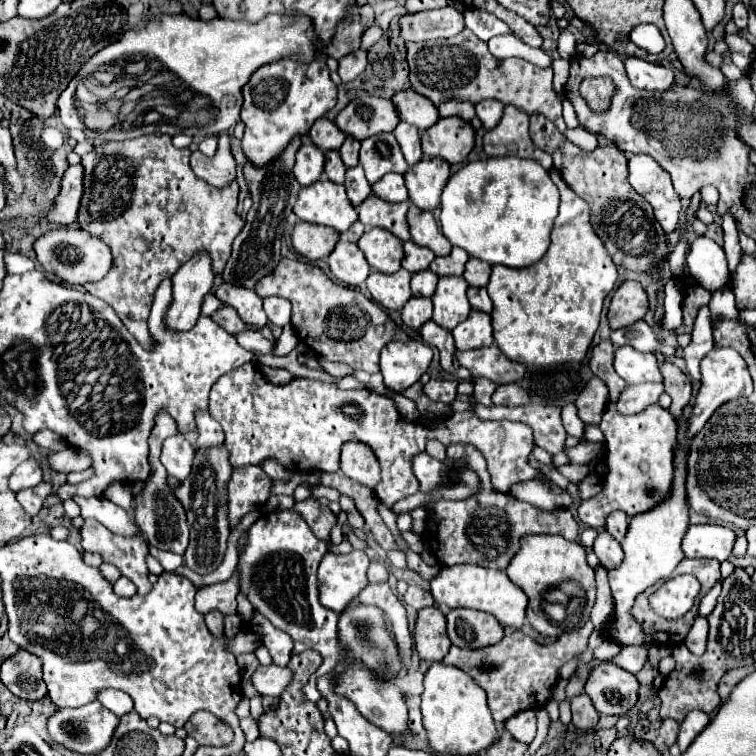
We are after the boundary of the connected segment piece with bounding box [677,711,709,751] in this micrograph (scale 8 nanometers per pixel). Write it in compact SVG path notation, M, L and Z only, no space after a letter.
M691 711L685 721L681 723L681 731L679 731L679 737L677 737L677 745L681 751L685 751L693 739L705 729L705 725L709 725L709 715L703 713L703 711Z

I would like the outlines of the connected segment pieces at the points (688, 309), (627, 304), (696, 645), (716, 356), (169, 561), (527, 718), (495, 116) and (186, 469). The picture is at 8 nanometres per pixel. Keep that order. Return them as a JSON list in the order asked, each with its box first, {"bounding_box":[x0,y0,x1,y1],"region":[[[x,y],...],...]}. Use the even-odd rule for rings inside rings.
[{"bounding_box":[673,281,711,335],"region":[[[691,281],[685,285],[683,291],[683,325],[677,327],[673,331],[673,335],[681,335],[681,333],[691,333],[693,331],[693,323],[697,317],[697,311],[707,305],[711,299],[711,291],[703,289],[697,281]]]},{"bounding_box":[607,281,649,329],"region":[[[625,281],[613,293],[607,319],[611,329],[621,329],[633,325],[633,321],[643,319],[647,311],[649,311],[649,301],[643,287],[637,281]]]},{"bounding_box":[685,617,709,655],"region":[[[697,617],[687,639],[685,639],[685,647],[693,653],[693,655],[703,655],[705,649],[707,649],[707,631],[709,631],[709,625],[707,625],[707,619],[705,617]]]},{"bounding_box":[689,347,753,437],"region":[[[721,347],[721,349],[715,349],[711,351],[709,355],[703,357],[701,361],[701,375],[703,375],[703,381],[701,381],[701,389],[697,393],[697,403],[693,407],[693,415],[689,419],[689,437],[693,437],[699,429],[703,429],[703,425],[709,421],[709,417],[725,403],[729,401],[735,401],[739,397],[749,397],[753,393],[753,381],[751,381],[751,375],[747,371],[747,363],[745,359],[731,347]]]},{"bounding_box":[149,547,185,571],"region":[[[149,547],[151,549],[151,555],[165,567],[165,571],[175,571],[177,567],[181,567],[185,563],[183,555],[175,555],[175,553],[169,553],[169,551],[161,551],[157,547]]]},{"bounding_box":[505,713,537,743],"region":[[[517,713],[505,723],[505,729],[521,743],[531,743],[537,731],[537,717],[535,713]]]},{"bounding_box":[475,99,503,131],"region":[[[485,99],[485,101],[479,101],[475,105],[475,111],[477,111],[477,117],[481,119],[483,127],[489,131],[497,125],[497,121],[501,119],[501,113],[503,113],[503,105],[501,101],[495,101],[495,99]]]},{"bounding_box":[161,435,195,479],"region":[[[183,435],[169,437],[163,443],[161,463],[165,465],[167,473],[177,479],[185,479],[191,473],[193,457],[195,457],[195,447]]]}]

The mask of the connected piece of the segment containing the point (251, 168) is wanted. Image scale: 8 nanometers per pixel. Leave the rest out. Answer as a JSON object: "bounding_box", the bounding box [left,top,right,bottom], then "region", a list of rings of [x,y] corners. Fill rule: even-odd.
{"bounding_box":[223,135,303,289],"region":[[[301,135],[293,137],[293,141],[287,145],[287,149],[263,167],[255,167],[251,161],[245,163],[243,173],[245,173],[245,181],[249,185],[253,207],[249,209],[249,213],[245,217],[245,227],[243,227],[241,235],[233,241],[233,251],[231,251],[231,257],[225,265],[225,271],[223,271],[225,283],[253,289],[255,283],[261,277],[265,277],[265,273],[271,273],[273,267],[279,263],[283,225],[285,225],[287,215],[293,209],[293,203],[297,199],[299,189],[301,189],[301,185],[297,183],[297,179],[293,175],[295,153],[301,147],[301,143],[303,143]]]}

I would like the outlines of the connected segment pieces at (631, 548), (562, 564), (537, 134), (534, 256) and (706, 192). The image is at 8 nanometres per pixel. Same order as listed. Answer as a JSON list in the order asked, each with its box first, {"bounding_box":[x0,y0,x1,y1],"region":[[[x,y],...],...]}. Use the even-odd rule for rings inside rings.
[{"bounding_box":[607,447,689,645],"region":[[[677,447],[675,453],[675,483],[673,483],[673,495],[669,495],[657,509],[651,509],[649,513],[641,513],[641,517],[633,517],[629,525],[629,533],[625,541],[621,541],[621,547],[625,551],[623,563],[609,571],[609,583],[615,599],[615,615],[613,621],[607,627],[607,635],[611,641],[619,645],[651,645],[651,637],[643,633],[641,625],[635,623],[635,619],[629,615],[635,597],[645,591],[647,587],[655,585],[659,579],[673,577],[675,567],[683,559],[681,541],[689,527],[689,505],[685,495],[685,467],[687,467],[687,453]]]},{"bounding_box":[505,535,595,635],"region":[[[525,535],[525,537],[521,537],[521,549],[515,553],[515,557],[511,559],[505,573],[529,597],[527,619],[529,619],[531,627],[535,631],[539,631],[541,635],[559,635],[561,633],[561,627],[555,625],[553,621],[549,621],[549,617],[543,611],[543,595],[551,587],[559,585],[561,581],[573,579],[575,583],[579,583],[585,589],[589,605],[591,605],[591,599],[595,597],[595,571],[587,563],[585,549],[577,541],[565,541],[559,535]]]},{"bounding_box":[529,113,667,275],"region":[[[541,113],[531,115],[529,127],[531,141],[553,157],[555,169],[565,177],[567,185],[589,203],[591,221],[605,243],[615,265],[627,267],[631,271],[645,271],[649,275],[657,273],[655,265],[663,261],[667,253],[667,237],[653,217],[653,209],[627,181],[627,157],[615,145],[598,146],[595,151],[581,151],[577,145],[567,141],[553,121]],[[625,201],[625,203],[617,203]]]},{"bounding_box":[439,157,559,267],"region":[[[493,157],[485,161],[471,161],[449,177],[447,187],[441,195],[439,221],[443,235],[451,241],[451,245],[465,249],[471,257],[489,261],[491,265],[501,263],[507,267],[527,267],[531,263],[537,263],[545,255],[553,219],[557,217],[557,207],[559,189],[537,161],[521,157]]]},{"bounding_box":[701,185,719,207],"region":[[[707,185],[701,189],[701,199],[709,205],[709,207],[715,207],[717,201],[719,201],[719,191],[713,187],[713,185]]]}]

